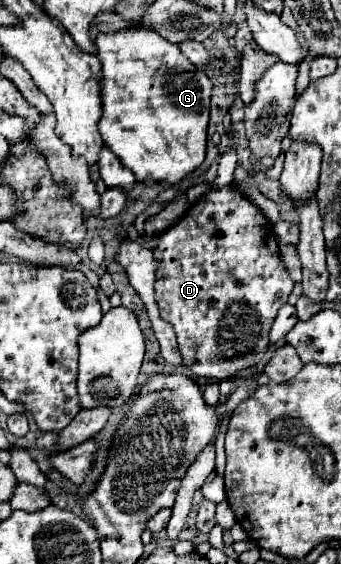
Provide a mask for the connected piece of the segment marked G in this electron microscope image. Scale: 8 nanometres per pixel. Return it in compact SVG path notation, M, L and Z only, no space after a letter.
M130 26L98 34L96 46L96 56L102 64L102 118L98 122L98 130L104 144L128 170L134 172L136 180L168 184L180 182L204 162L212 80L184 58L178 44L168 42L148 26Z

